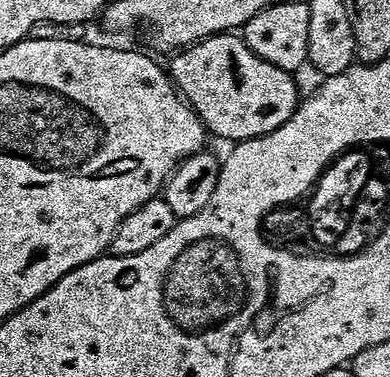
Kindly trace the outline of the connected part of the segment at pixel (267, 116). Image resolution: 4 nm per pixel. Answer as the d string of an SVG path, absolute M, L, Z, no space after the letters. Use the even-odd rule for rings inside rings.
M234 33L206 38L172 58L169 73L184 102L214 137L216 134L230 144L271 134L284 126L301 105L296 75L261 60Z

